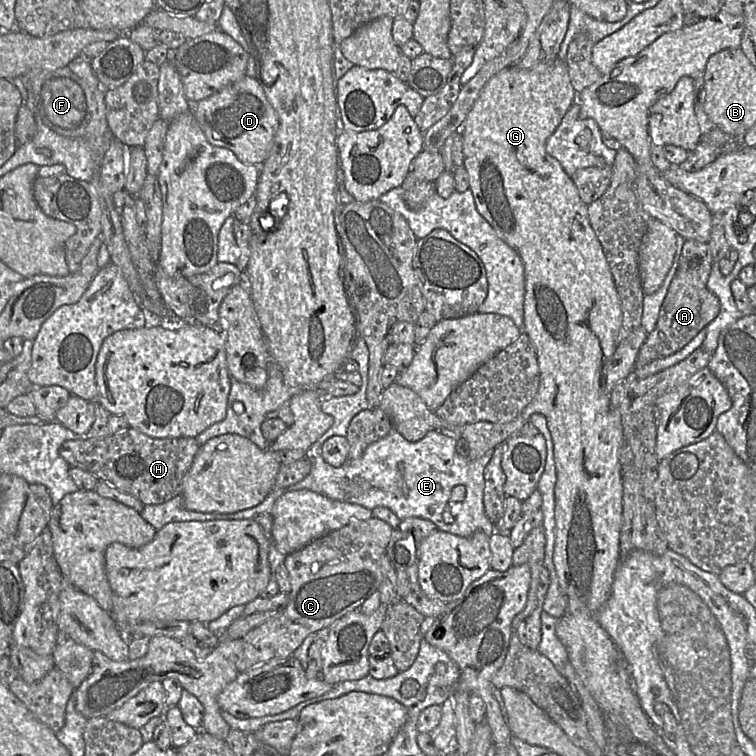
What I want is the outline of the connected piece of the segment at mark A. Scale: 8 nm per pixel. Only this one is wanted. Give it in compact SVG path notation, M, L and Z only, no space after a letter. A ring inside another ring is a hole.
M686 240L666 297L661 305L656 328L647 336L642 345L636 367L664 358L682 350L693 338L706 328L719 314L718 299L706 288L712 267L712 254L707 243Z

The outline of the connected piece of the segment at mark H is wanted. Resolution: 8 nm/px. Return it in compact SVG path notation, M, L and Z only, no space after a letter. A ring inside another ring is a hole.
M131 427L104 438L77 437L65 441L60 447L60 455L70 465L85 470L105 481L121 492L130 494L142 502L143 505L162 504L182 491L182 482L189 471L200 445L194 437L152 438Z

